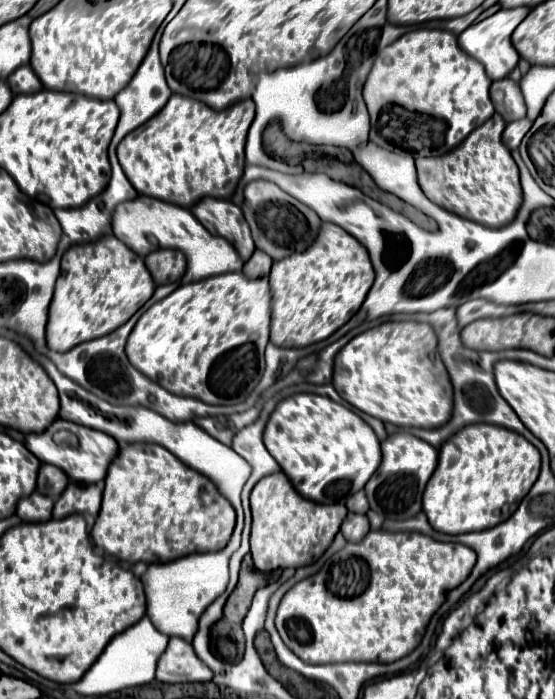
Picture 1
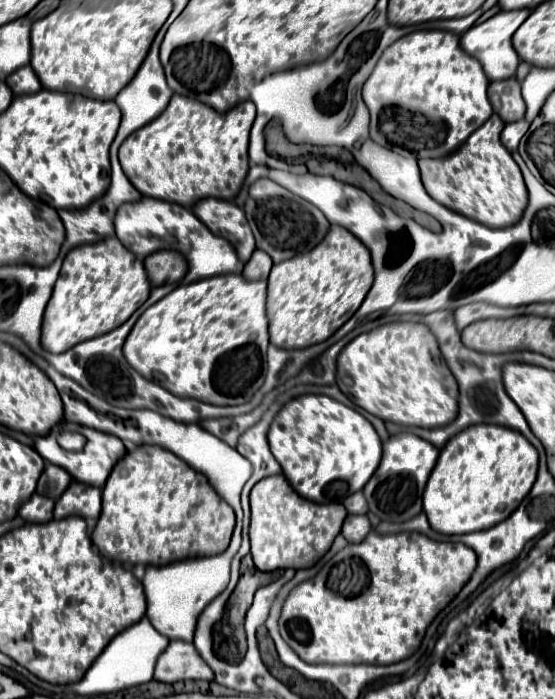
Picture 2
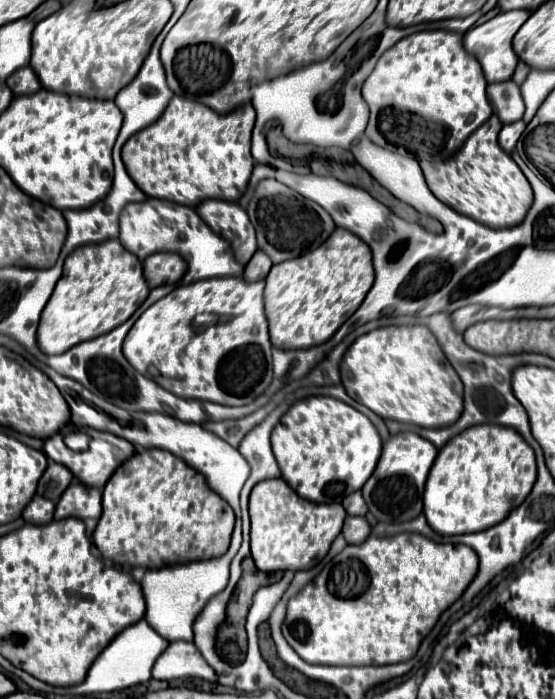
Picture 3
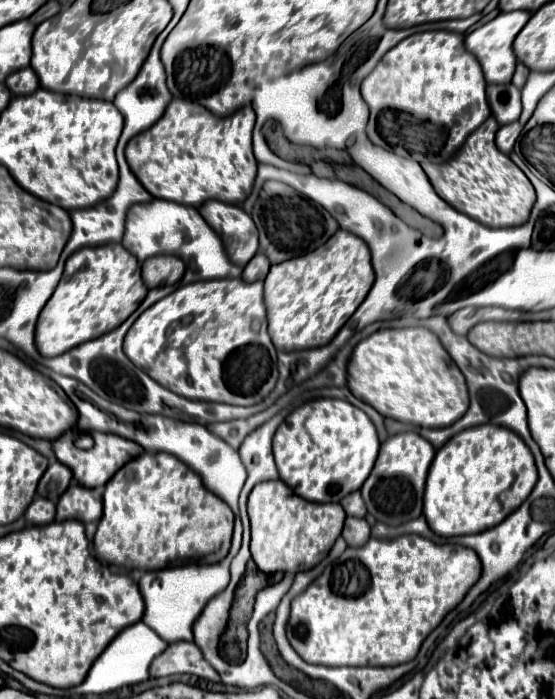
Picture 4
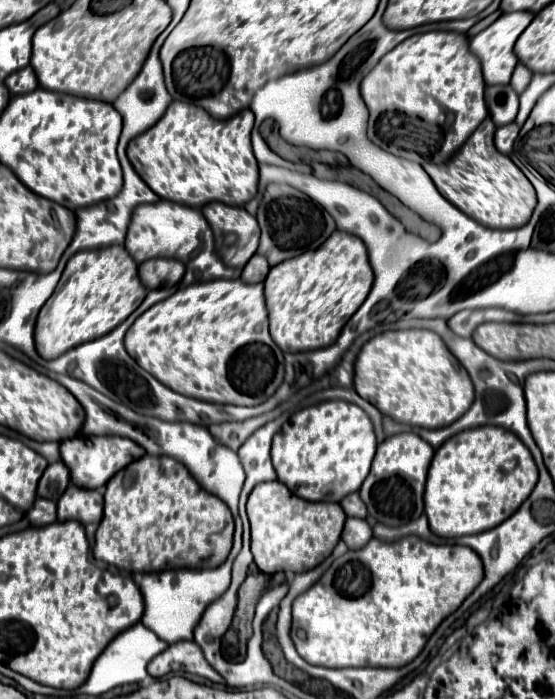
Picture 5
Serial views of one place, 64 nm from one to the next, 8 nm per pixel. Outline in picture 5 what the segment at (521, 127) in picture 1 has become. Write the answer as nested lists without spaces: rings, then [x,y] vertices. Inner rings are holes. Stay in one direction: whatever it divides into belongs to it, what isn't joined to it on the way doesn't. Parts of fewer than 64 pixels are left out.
[[[512,122],[512,124],[506,124],[506,126],[502,126],[502,128],[498,128],[498,130],[496,130],[496,138],[494,138],[496,148],[498,148],[502,154],[510,154],[512,144],[514,144],[518,132],[520,132],[520,128],[518,128],[514,122]]]

